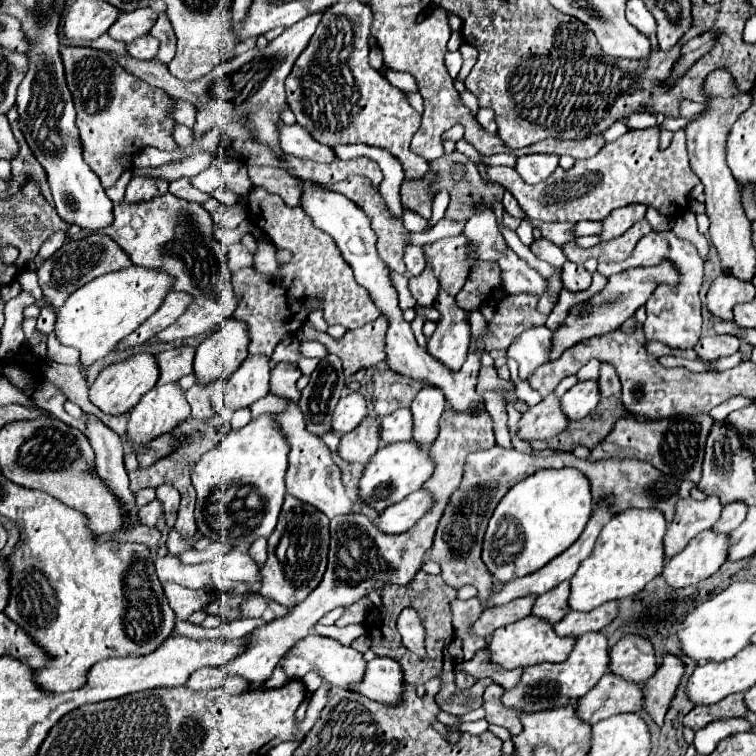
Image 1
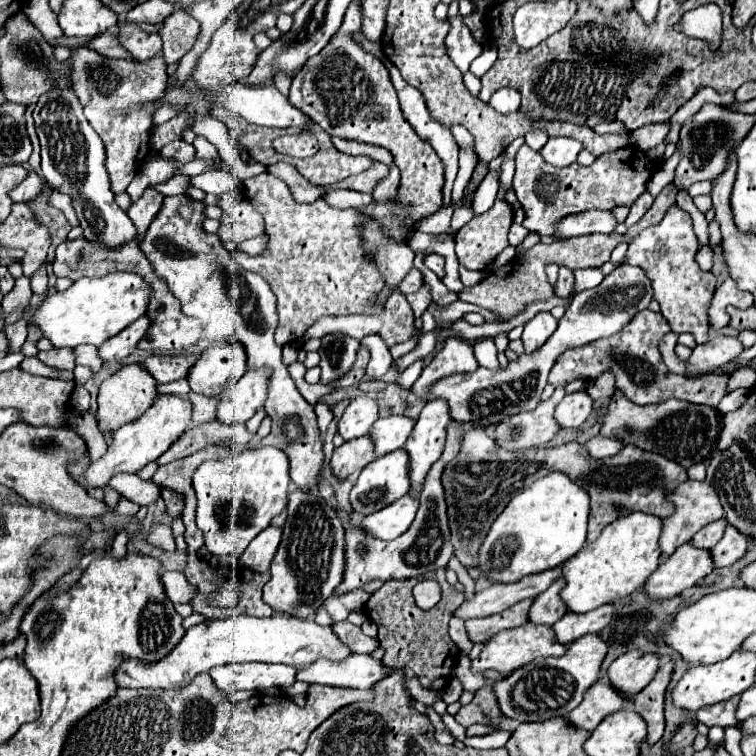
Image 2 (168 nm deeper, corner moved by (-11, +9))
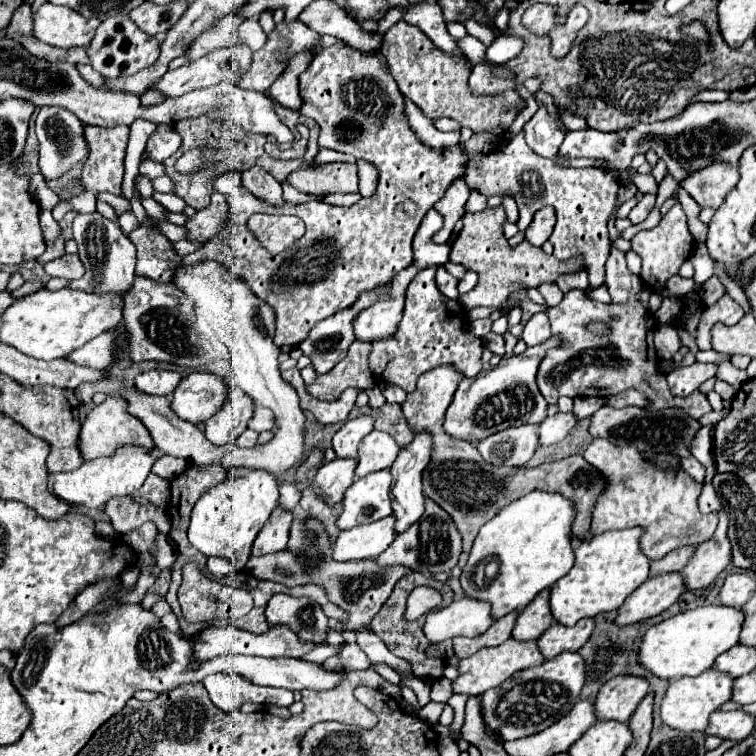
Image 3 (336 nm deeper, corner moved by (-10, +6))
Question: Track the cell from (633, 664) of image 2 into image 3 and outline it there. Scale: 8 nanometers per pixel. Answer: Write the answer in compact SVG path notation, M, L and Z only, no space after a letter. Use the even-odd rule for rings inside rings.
M616 676L608 680L594 702L598 720L628 722L642 698L648 694L648 682L636 676Z

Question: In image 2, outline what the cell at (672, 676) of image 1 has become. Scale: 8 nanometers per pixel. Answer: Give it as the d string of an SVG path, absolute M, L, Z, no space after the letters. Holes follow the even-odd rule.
M667 661L665 665L659 667L653 681L643 691L639 691L635 695L635 701L633 701L635 711L647 721L647 727L649 727L647 741L649 743L655 743L655 741L659 741L659 737L663 737L665 691L667 691L667 685L671 681L671 675L673 675L673 661Z

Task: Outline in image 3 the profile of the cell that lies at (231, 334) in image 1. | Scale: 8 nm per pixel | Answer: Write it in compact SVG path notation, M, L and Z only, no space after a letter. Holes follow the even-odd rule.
M192 372L176 386L170 396L170 408L186 422L206 422L224 404L228 386L220 376L210 372Z

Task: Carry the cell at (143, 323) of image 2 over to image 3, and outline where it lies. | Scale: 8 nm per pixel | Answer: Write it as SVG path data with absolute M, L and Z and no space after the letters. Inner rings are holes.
M104 332L102 336L96 336L94 340L86 342L82 348L70 352L70 356L66 356L66 358L80 366L108 370L114 362L114 340L116 340L116 334Z

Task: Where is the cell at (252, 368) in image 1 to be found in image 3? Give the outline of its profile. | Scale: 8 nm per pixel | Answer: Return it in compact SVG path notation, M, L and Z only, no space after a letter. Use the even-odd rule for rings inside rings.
M242 396L238 400L230 400L224 404L220 412L204 422L206 438L216 446L234 444L236 438L246 430L246 424L252 416L254 400L250 396Z

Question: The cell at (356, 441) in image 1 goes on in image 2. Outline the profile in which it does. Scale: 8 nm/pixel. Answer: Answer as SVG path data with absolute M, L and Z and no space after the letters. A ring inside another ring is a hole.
M367 435L357 437L355 441L345 441L341 447L337 447L331 457L331 467L339 479L345 479L359 473L373 459L375 449L371 449L371 435Z

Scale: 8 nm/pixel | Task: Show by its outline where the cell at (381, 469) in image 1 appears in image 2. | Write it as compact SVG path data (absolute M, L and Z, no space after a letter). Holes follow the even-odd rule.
M395 449L395 453L387 453L383 457L377 457L375 461L371 461L361 475L357 477L357 483L351 489L351 505L353 511L359 511L361 515L369 515L373 511L379 511L387 505L391 505L393 501L397 501L399 497L407 495L411 489L411 479L409 479L409 457L405 449Z

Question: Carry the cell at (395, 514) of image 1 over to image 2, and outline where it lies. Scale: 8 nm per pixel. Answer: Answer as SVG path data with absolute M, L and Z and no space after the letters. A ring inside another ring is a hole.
M405 495L401 499L397 499L393 505L387 505L385 509L379 509L371 515L367 515L361 523L361 527L379 537L379 539L395 539L401 533L405 533L411 527L411 521L415 519L415 513L419 509L419 501L417 497Z

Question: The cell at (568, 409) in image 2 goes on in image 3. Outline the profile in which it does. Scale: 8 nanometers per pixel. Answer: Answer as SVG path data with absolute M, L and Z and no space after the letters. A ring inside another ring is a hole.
M558 412L556 416L548 416L540 426L538 426L538 442L540 446L550 446L556 444L560 440L564 440L564 436L574 428L576 418L574 414L562 414Z

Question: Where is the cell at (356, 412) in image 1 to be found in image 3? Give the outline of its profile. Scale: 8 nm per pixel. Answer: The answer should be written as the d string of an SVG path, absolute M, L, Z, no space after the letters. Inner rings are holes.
M358 416L354 420L344 422L342 428L332 438L332 448L336 452L336 458L356 458L360 440L366 434L370 434L372 428L374 428L372 416Z

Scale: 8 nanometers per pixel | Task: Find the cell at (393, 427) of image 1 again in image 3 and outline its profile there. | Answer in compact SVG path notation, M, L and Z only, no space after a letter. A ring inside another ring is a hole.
M372 430L360 442L358 464L356 464L356 470L354 470L356 478L362 478L362 476L368 476L372 472L390 468L392 462L396 460L396 456L398 456L398 452L400 452L400 448L390 434Z

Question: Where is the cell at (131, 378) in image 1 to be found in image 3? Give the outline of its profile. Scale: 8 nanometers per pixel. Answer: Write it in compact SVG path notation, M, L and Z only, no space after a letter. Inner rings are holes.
M110 396L100 406L94 406L94 410L88 414L86 422L80 428L78 448L80 448L84 460L94 460L98 456L112 456L118 450L118 446L126 446L126 444L154 450L154 442L150 440L150 432L146 432L146 428L140 420L136 420L134 416L130 416L126 412L126 400L122 400L118 396Z

